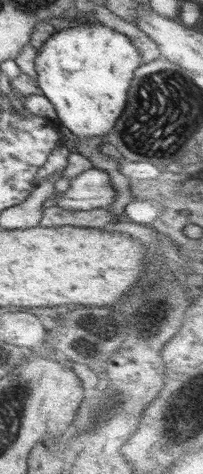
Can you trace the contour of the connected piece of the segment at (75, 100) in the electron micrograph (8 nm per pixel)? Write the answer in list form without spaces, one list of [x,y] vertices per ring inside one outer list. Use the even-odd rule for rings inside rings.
[[[95,19],[55,30],[36,53],[34,68],[36,83],[53,103],[63,131],[70,137],[105,138],[125,109],[134,71],[141,64],[141,54],[125,34]]]

